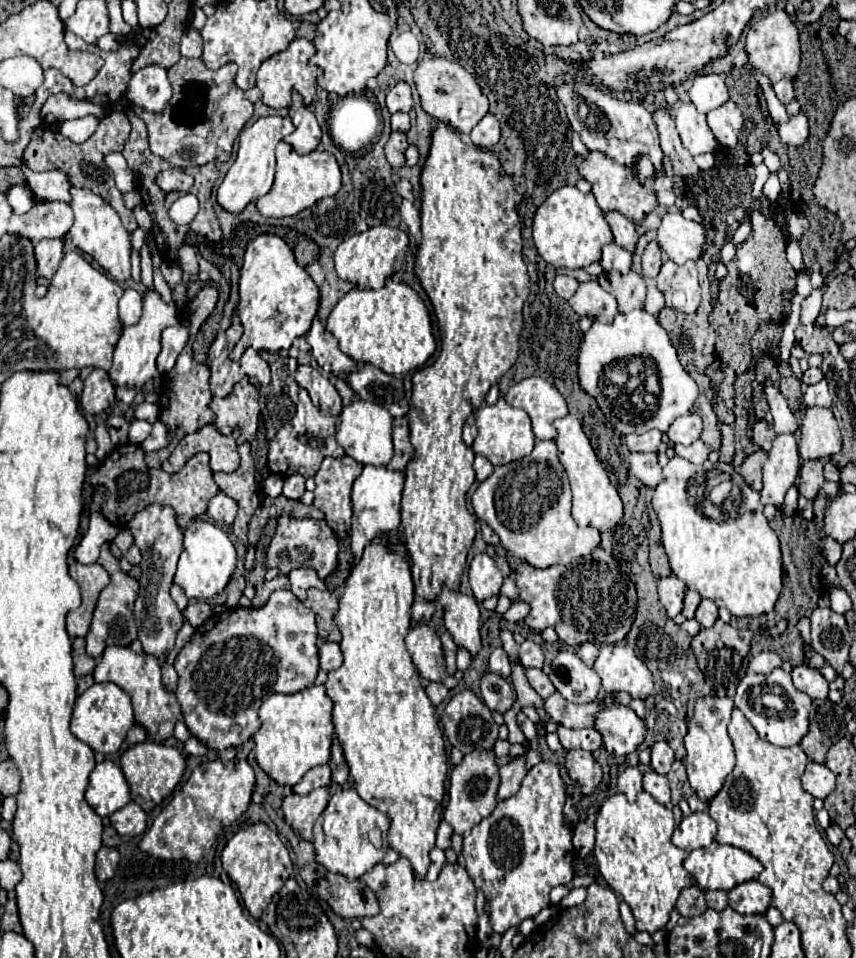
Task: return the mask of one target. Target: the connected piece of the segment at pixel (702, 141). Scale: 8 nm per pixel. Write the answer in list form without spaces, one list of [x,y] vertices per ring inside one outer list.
[[[682,102],[676,112],[676,130],[680,134],[682,146],[692,154],[712,152],[716,146],[716,138],[706,124],[706,116],[700,114],[692,102]]]

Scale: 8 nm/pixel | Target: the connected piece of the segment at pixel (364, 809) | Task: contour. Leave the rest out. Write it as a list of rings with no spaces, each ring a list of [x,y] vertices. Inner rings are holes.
[[[342,788],[338,790],[326,810],[320,814],[320,818],[314,824],[314,848],[316,848],[316,860],[330,872],[338,872],[346,876],[348,880],[362,878],[370,868],[382,862],[386,850],[388,850],[388,830],[390,830],[390,818],[388,814],[368,806],[354,788]],[[378,828],[382,834],[382,844],[374,846],[370,840],[370,830]]]

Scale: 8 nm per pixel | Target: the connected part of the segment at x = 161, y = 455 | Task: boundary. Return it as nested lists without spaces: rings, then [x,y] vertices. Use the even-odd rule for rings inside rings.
[[[164,448],[164,450],[158,450],[158,452],[148,452],[144,460],[146,460],[146,464],[148,464],[150,468],[158,468],[158,466],[170,456],[170,450],[172,450],[172,448]]]

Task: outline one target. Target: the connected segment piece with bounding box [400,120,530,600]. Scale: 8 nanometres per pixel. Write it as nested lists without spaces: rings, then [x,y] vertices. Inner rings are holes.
[[[436,120],[436,128],[432,130],[430,134],[430,150],[428,150],[428,156],[426,156],[426,162],[424,162],[424,168],[422,168],[422,174],[420,174],[420,186],[422,186],[422,208],[420,208],[420,218],[422,218],[422,242],[420,242],[420,248],[414,256],[414,270],[416,270],[416,276],[420,280],[420,286],[424,288],[424,292],[428,294],[430,302],[432,302],[432,308],[434,308],[434,314],[436,314],[436,320],[438,320],[438,330],[440,330],[440,354],[436,358],[436,362],[428,368],[422,368],[414,374],[412,378],[412,404],[410,404],[410,410],[406,414],[408,422],[410,422],[410,438],[412,438],[412,446],[414,446],[414,456],[412,460],[408,462],[406,466],[406,484],[404,484],[404,492],[402,492],[402,510],[400,510],[400,516],[402,516],[402,522],[400,522],[400,528],[404,532],[404,542],[406,542],[406,550],[410,554],[410,560],[412,560],[412,580],[414,580],[414,594],[418,598],[424,598],[424,600],[436,600],[438,594],[440,594],[440,588],[442,584],[446,584],[448,588],[456,590],[458,588],[458,582],[460,582],[460,576],[464,572],[464,566],[466,566],[466,556],[468,556],[468,550],[474,542],[474,536],[476,536],[476,518],[468,512],[466,508],[466,492],[470,490],[472,482],[474,482],[474,468],[472,468],[472,462],[474,462],[474,452],[462,442],[462,426],[466,422],[466,418],[474,412],[474,408],[480,408],[490,386],[496,384],[504,372],[508,372],[516,358],[518,358],[518,336],[520,336],[520,330],[522,330],[522,308],[524,308],[524,302],[530,294],[530,276],[528,276],[528,268],[524,264],[524,258],[522,258],[522,236],[520,236],[520,216],[518,216],[518,208],[520,204],[524,202],[524,194],[516,192],[516,184],[514,184],[514,178],[510,174],[504,172],[498,156],[494,152],[490,152],[488,148],[482,148],[482,146],[472,146],[468,142],[462,140],[462,136],[456,132],[456,128],[452,128],[448,122],[444,120]]]

